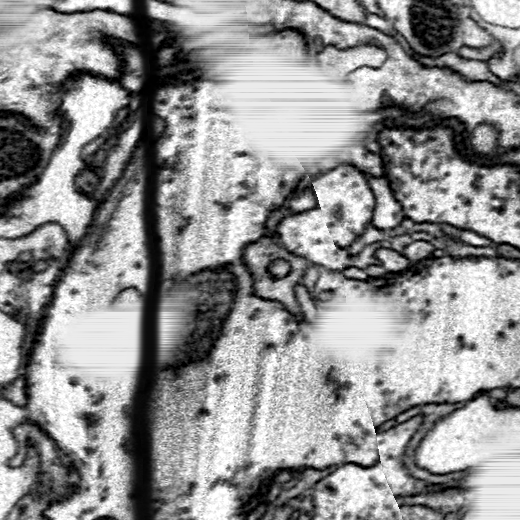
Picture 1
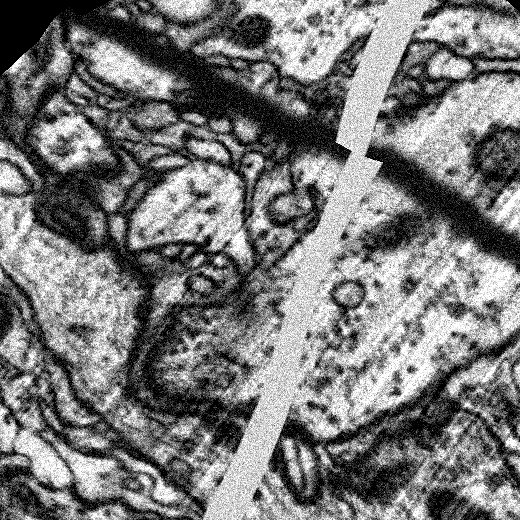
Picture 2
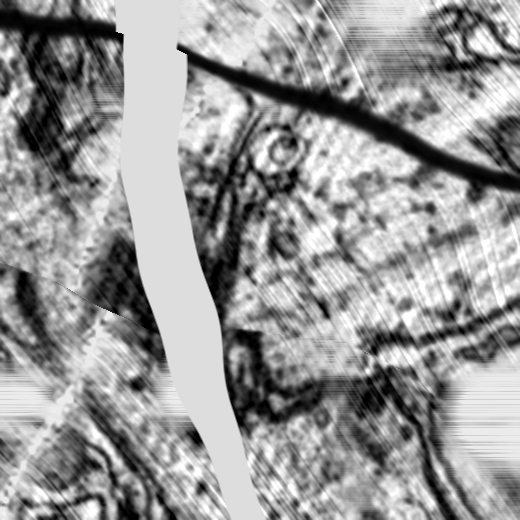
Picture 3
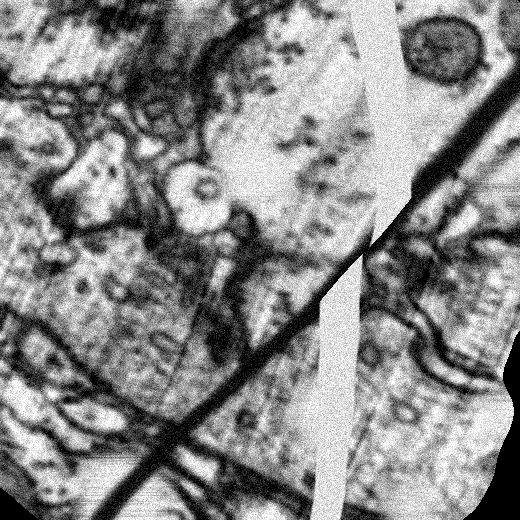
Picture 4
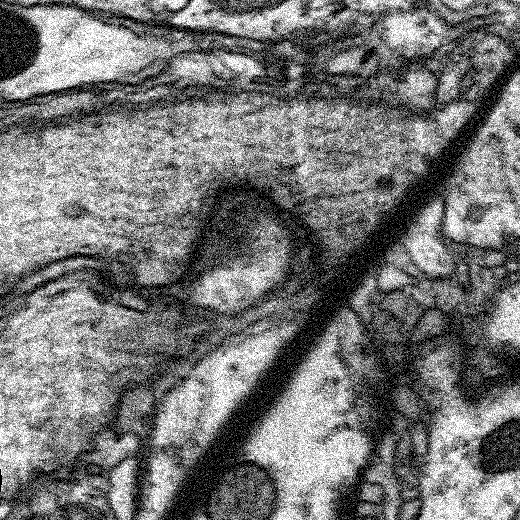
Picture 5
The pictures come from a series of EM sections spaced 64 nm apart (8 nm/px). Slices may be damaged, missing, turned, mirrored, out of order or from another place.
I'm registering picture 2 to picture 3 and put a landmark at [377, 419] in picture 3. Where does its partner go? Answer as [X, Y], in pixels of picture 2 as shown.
[441, 424]

